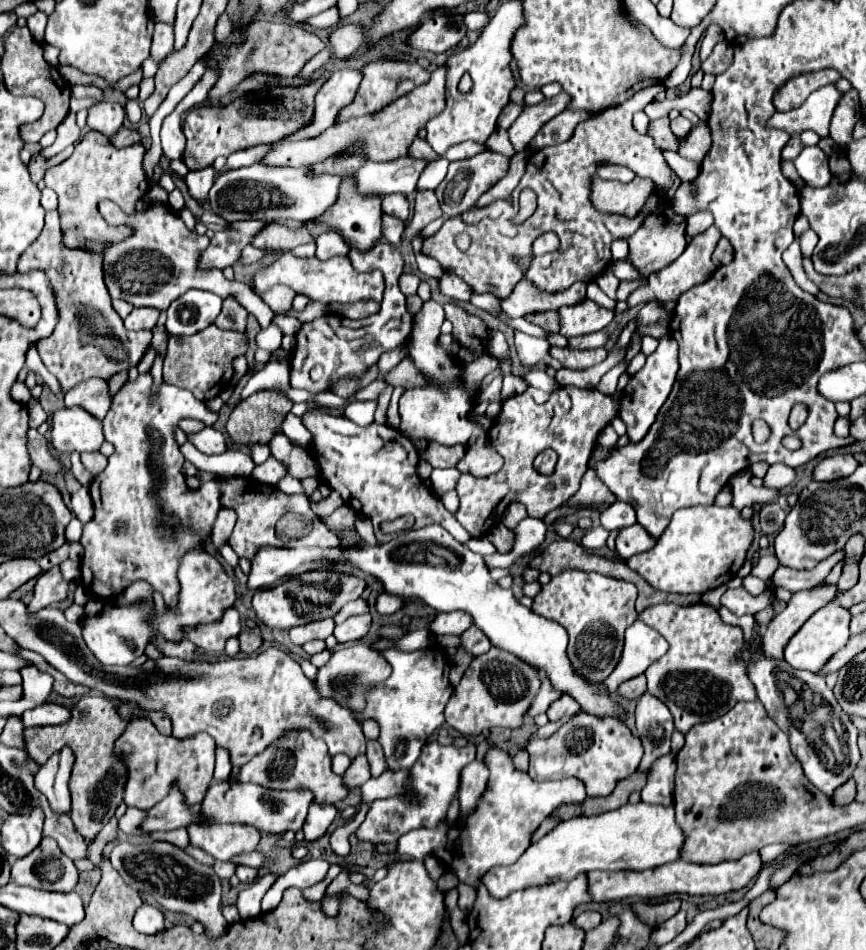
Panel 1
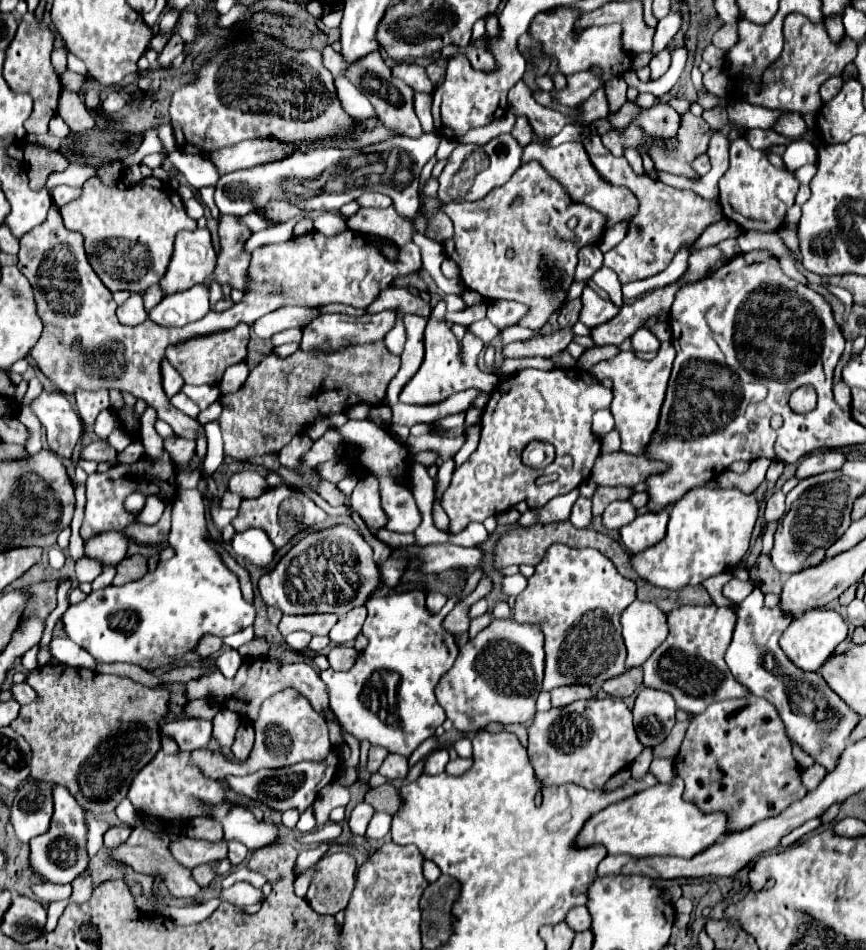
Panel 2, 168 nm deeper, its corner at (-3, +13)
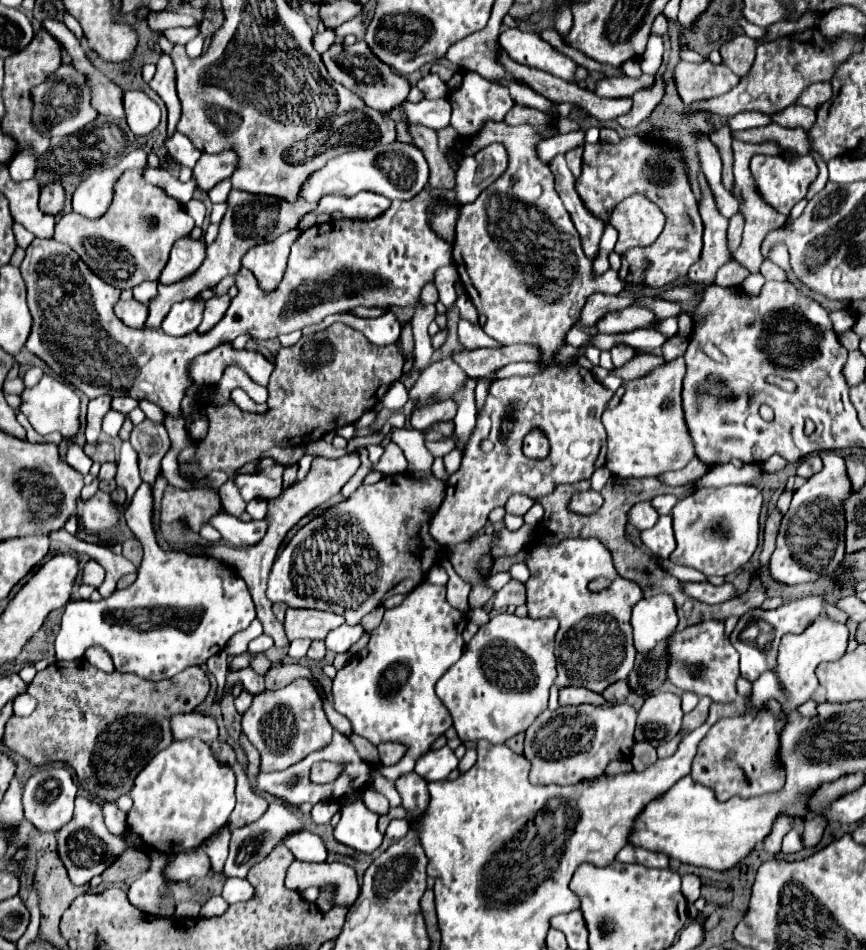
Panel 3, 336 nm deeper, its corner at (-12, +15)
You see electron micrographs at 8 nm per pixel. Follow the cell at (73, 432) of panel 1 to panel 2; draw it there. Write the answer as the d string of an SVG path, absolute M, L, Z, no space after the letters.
M43 390L41 396L33 400L31 410L47 430L49 448L59 456L69 458L77 440L85 434L85 424L69 400L61 392Z

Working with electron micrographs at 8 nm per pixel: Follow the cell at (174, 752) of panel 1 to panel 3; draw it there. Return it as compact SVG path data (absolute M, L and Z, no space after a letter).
M178 714L172 718L172 736L198 736L204 742L216 740L218 738L218 726L214 722L214 718L206 716L206 714Z

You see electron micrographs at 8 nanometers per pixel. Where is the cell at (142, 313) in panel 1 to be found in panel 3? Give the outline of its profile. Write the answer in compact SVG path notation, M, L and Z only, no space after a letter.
M118 300L116 306L114 306L114 314L116 314L128 328L142 328L142 326L144 326L144 320L148 318L146 310L148 310L148 308L144 308L144 304L142 304L142 302L136 302L136 300L128 300L128 302Z

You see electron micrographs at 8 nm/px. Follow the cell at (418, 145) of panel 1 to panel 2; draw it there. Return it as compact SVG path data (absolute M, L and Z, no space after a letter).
M325 46L325 50L323 50L323 64L329 68L329 72L335 78L339 74L347 74L351 78L351 82L355 82L355 86L369 98L369 102L373 104L373 108L375 108L377 116L381 118L383 126L393 130L395 136L419 138L423 134L421 122L419 122L419 118L417 118L417 114L413 110L413 94L415 94L415 90L411 86L407 86L403 80L399 80L399 78L395 78L391 74L391 68L381 58L379 52L369 54L367 58L361 58L361 62L355 64L355 66L347 66L339 52L335 52L331 46Z

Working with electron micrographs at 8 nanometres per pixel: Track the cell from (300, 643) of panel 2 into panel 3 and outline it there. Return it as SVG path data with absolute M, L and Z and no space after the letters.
M294 640L294 642L290 642L288 656L290 658L302 658L302 656L306 656L308 646L310 646L310 640Z

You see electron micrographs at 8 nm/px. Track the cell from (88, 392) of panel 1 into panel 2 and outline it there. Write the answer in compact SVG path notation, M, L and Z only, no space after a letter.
M79 388L75 392L75 400L77 400L77 412L83 418L87 428L93 426L99 412L111 408L109 392L105 388L99 388L99 390L83 390L83 388Z

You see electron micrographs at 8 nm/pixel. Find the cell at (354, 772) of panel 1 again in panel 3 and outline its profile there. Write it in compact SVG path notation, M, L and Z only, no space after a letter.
M386 742L378 746L380 750L380 762L386 766L392 766L400 760L400 756L406 754L406 746L404 744L396 744L396 742Z

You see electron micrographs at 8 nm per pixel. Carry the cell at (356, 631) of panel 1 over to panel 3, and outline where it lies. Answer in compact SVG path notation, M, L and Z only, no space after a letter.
M342 624L340 628L332 630L332 632L326 636L324 644L326 644L326 648L328 648L330 652L342 654L342 652L348 652L348 648L350 648L362 634L364 634L364 630L362 630L360 624L356 624L356 626Z

